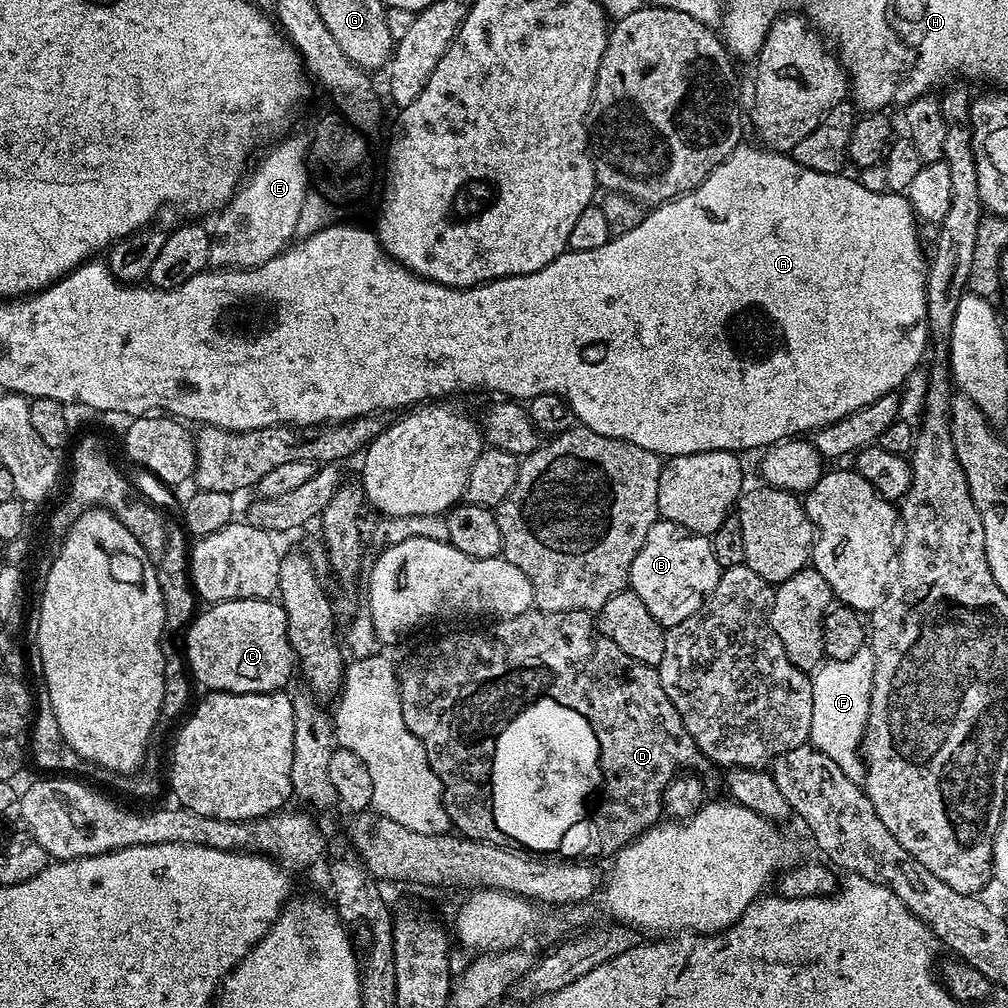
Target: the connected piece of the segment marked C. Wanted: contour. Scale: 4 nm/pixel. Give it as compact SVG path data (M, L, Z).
M269 598L224 600L221 604L213 604L205 609L186 628L186 664L195 683L197 680L205 684L205 689L213 692L250 694L281 691L292 672L294 676L294 657L284 607Z

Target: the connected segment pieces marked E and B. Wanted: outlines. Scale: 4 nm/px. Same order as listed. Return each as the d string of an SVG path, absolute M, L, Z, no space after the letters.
M307 135L288 136L281 144L275 144L273 143L263 153L263 155L265 154L264 157L261 155L255 161L254 167L247 173L246 179L236 189L232 199L220 209L215 217L215 220L217 219L216 225L211 225L212 245L210 246L208 262L213 269L261 268L263 264L270 262L275 256L279 256L285 248L289 247L290 241L296 233L298 218L302 214L302 206L310 195L310 189L308 189L310 164L306 159L310 140Z
M660 518L650 526L646 542L642 542L642 550L638 550L630 566L628 583L631 591L642 598L646 610L650 610L657 622L669 629L690 618L690 614L702 606L714 586L718 586L721 571L707 535L689 534L678 525Z

